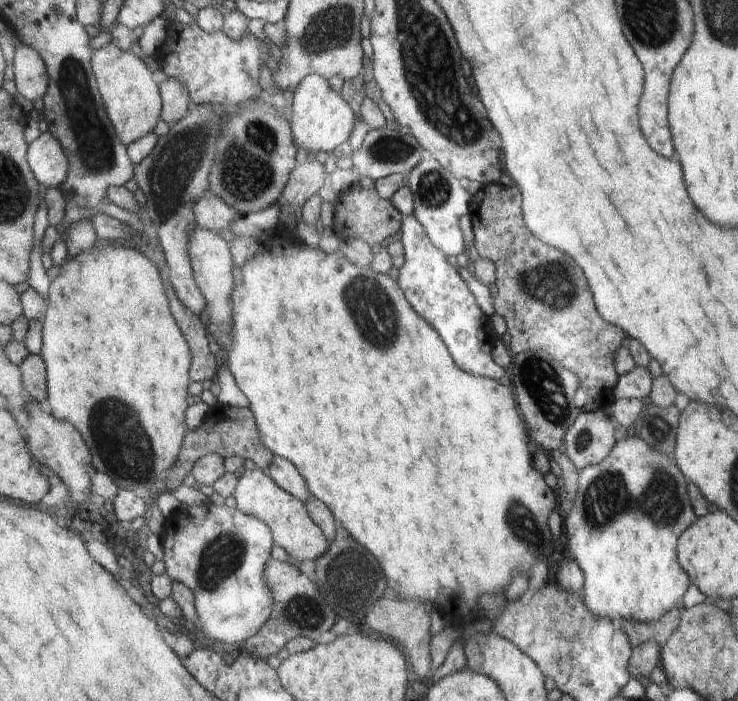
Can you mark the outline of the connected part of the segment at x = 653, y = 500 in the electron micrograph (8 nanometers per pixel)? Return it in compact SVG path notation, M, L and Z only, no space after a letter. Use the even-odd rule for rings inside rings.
M638 435L635 437L628 436L625 440L618 442L617 446L610 451L608 458L606 458L604 462L593 465L592 467L580 469L579 478L580 486L578 487L577 495L571 506L571 513L563 518L563 541L566 552L572 556L573 560L576 561L582 569L585 578L582 596L584 596L588 608L590 608L590 610L594 608L594 613L596 613L598 617L608 617L614 623L622 619L640 622L643 625L648 622L654 623L655 621L659 621L662 615L666 614L668 610L674 610L674 606L680 606L682 596L686 594L686 590L688 590L688 586L690 586L688 576L686 576L686 572L680 568L678 556L676 556L678 536L680 536L690 524L694 524L694 520L696 520L694 510L692 510L692 504L690 504L690 498L688 498L688 490L686 490L686 478L682 476L682 471L677 467L677 463L672 462L672 459L664 453L659 453L653 446L650 446L650 444L642 440Z

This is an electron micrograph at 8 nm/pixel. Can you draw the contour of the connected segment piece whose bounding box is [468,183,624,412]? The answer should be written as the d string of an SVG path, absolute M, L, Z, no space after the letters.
M491 183L488 184L488 186L483 186L483 188L484 190L482 194L475 194L471 197L468 215L471 218L473 235L475 238L474 245L478 254L480 254L482 259L491 260L496 269L495 284L496 288L498 288L498 296L493 299L493 304L496 314L500 314L500 316L504 318L504 322L506 322L507 333L510 335L510 348L516 354L528 350L538 350L538 348L546 350L554 360L557 360L562 366L571 370L578 377L579 385L574 395L575 405L578 407L578 410L581 410L582 412L604 410L606 406L610 406L610 404L613 404L616 400L616 386L620 374L618 374L617 370L614 370L614 352L617 352L618 346L620 346L622 340L624 340L624 330L620 330L620 328L616 328L616 326L610 326L610 324L606 324L606 322L600 318L600 314L598 314L596 308L594 308L594 300L592 300L592 294L590 294L588 282L586 282L582 270L576 266L576 262L574 262L568 254L564 254L564 252L560 252L560 250L556 250L556 248L552 248L552 246L540 242L538 236L534 236L534 234L530 232L530 228L524 221L522 199L520 199L518 188L516 188L518 194L514 194L514 186L506 188L498 183Z

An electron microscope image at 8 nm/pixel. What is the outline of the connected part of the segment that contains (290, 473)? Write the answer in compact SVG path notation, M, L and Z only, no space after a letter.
M274 455L267 473L282 489L297 497L298 500L305 501L310 496L302 476L298 474L292 462Z

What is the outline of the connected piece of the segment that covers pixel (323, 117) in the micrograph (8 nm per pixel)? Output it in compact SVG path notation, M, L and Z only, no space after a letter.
M316 73L309 74L293 92L293 103L290 109L292 133L296 137L297 145L313 154L318 152L332 153L339 144L346 142L352 134L354 126L354 112L348 104L336 94L326 78Z

